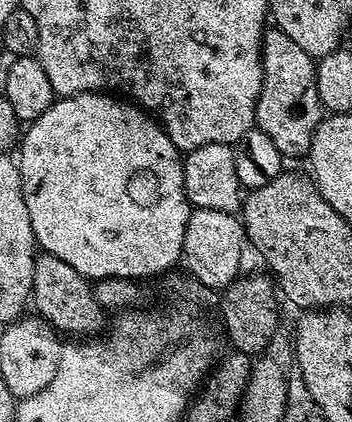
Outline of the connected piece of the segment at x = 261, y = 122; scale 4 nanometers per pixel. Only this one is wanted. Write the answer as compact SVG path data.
M273 26L266 31L261 40L261 65L263 66L263 86L257 103L256 127L261 128L263 134L271 138L271 142L275 142L275 150L279 150L281 157L308 157L313 135L323 119L319 90L315 86L317 66L314 57L309 56L307 50L301 49L292 38L287 38L287 34L283 34L281 28Z

